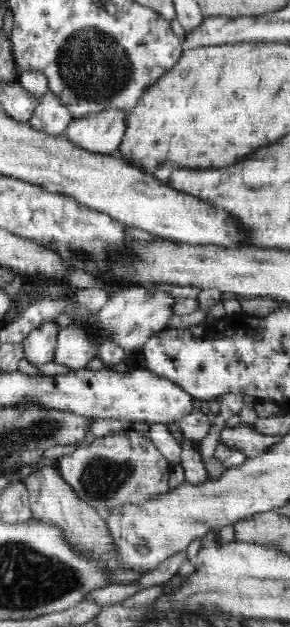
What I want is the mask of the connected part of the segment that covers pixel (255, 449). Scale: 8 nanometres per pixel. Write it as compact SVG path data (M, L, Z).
M243 424L239 427L222 428L219 443L224 444L227 448L240 450L246 458L260 456L260 454L264 454L264 452L271 448L270 444L274 444L274 442L268 442L266 438L262 438L262 433L256 432L255 428L254 430L252 430L252 428L243 428Z

